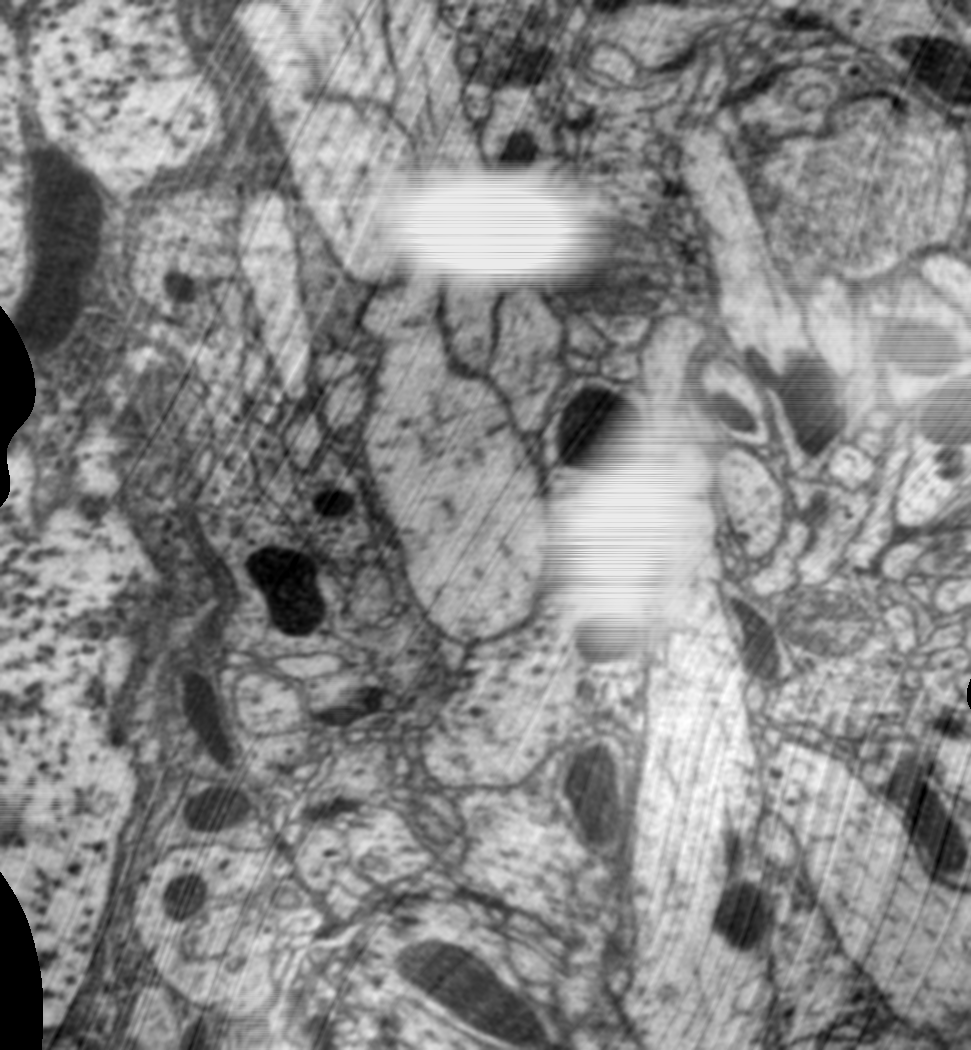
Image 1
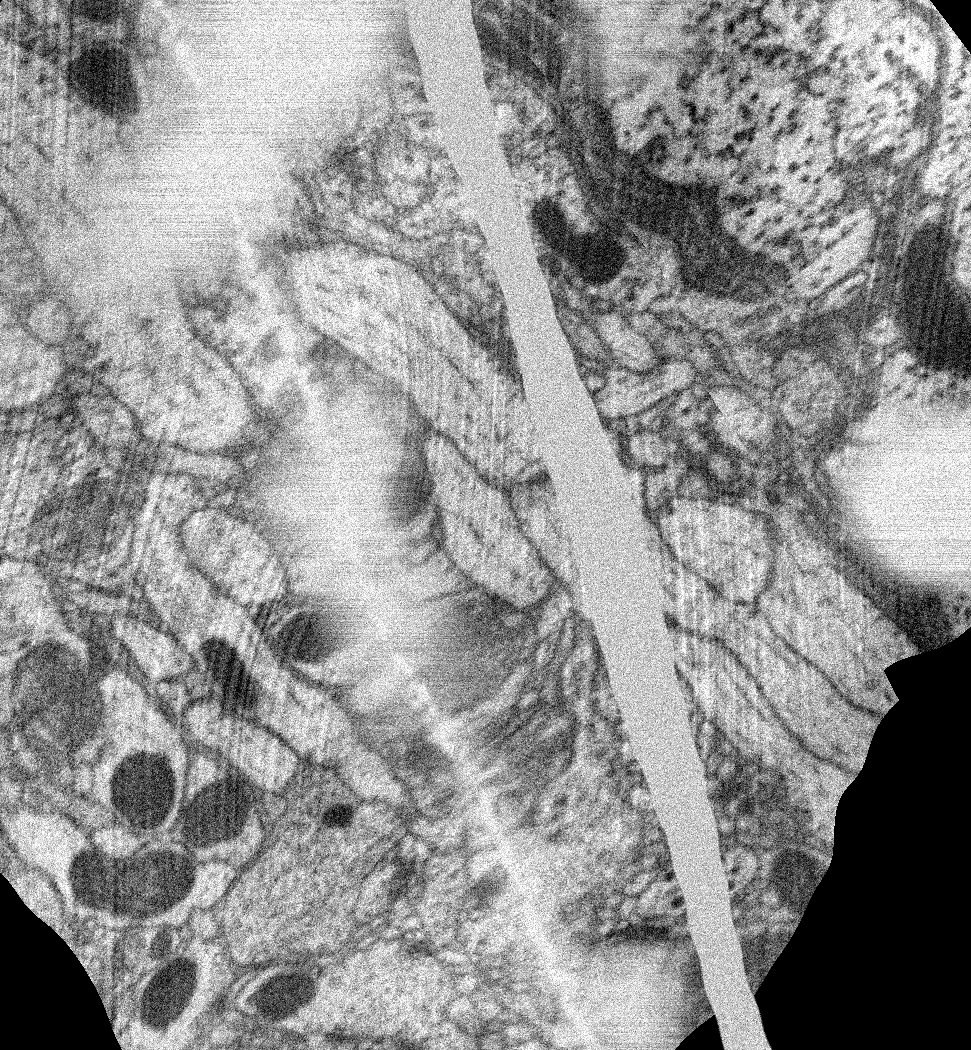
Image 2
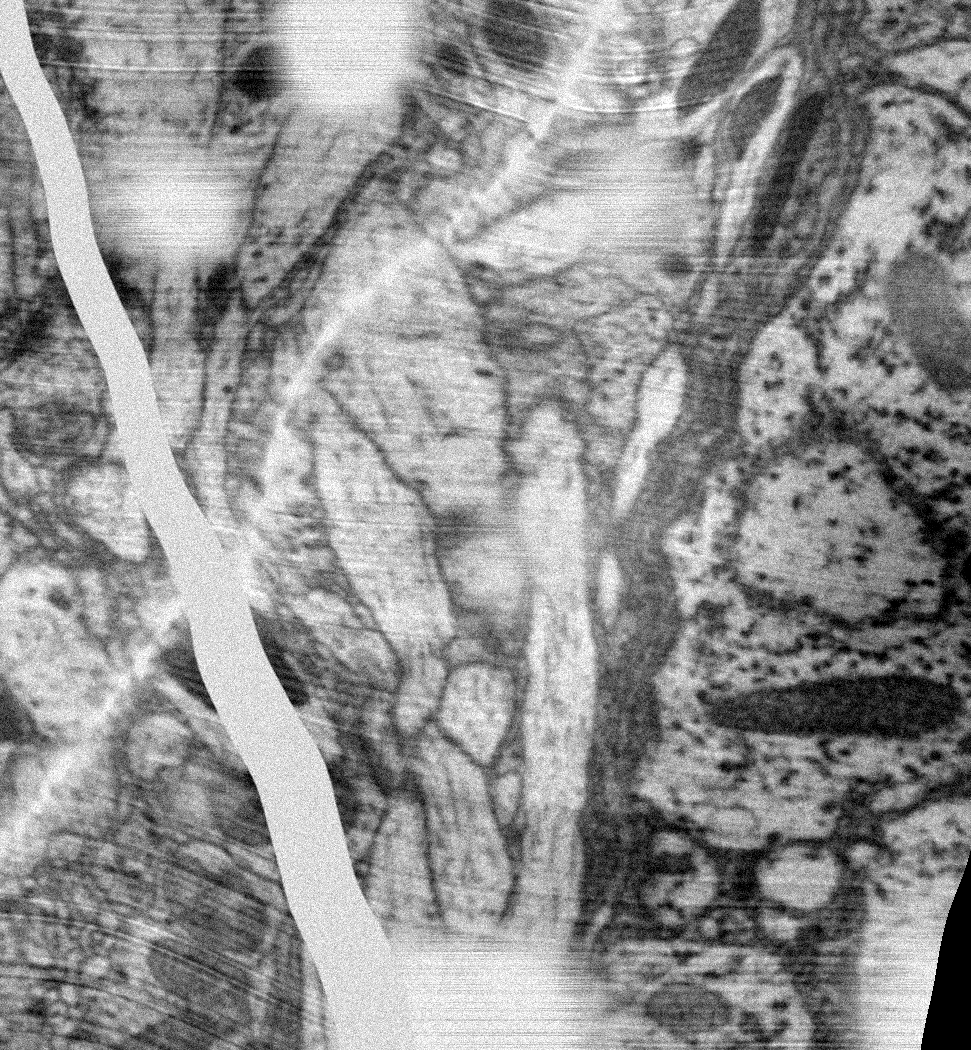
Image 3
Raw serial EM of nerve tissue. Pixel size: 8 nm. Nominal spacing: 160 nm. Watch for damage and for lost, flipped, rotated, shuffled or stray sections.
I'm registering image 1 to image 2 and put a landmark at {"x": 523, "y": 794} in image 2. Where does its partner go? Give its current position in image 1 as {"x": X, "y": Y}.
{"x": 611, "y": 103}

